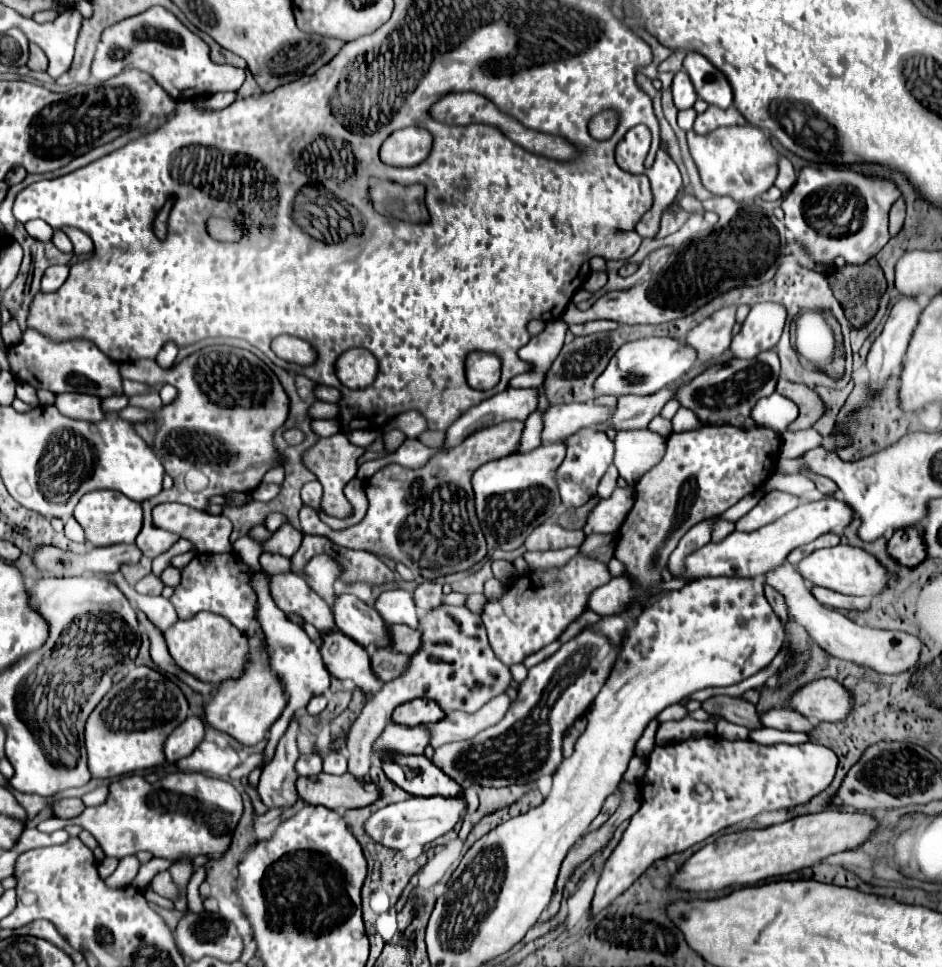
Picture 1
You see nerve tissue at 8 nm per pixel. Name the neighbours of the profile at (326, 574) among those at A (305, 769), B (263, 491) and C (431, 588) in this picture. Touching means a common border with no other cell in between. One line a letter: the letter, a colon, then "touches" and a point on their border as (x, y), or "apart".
A: apart
B: apart
C: apart

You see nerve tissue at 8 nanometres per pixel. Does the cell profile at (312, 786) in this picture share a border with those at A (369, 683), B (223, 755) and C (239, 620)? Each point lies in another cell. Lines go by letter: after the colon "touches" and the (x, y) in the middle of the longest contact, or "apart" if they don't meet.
A: apart
B: apart
C: apart

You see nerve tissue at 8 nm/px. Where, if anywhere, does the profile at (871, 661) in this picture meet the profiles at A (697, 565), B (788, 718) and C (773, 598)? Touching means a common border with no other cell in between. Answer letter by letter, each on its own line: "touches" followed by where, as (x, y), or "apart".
A: touches (773, 569)
B: apart
C: touches (782, 599)

